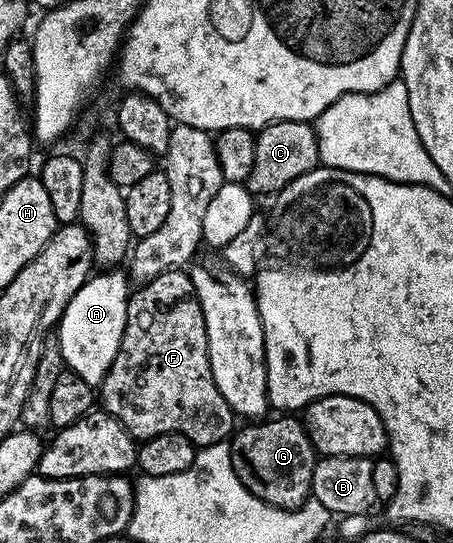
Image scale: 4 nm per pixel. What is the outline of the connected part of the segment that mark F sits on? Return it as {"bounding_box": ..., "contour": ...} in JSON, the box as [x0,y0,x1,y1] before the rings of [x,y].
{"bounding_box":[98,269,233,448],"contour":[[[183,269],[162,272],[162,276],[154,276],[154,280],[137,285],[131,291],[122,344],[118,356],[114,356],[114,364],[110,364],[98,387],[98,402],[137,440],[163,434],[185,434],[197,448],[203,448],[223,442],[233,433],[233,412],[222,392],[218,392],[218,384],[214,384],[210,372],[206,320],[202,316],[191,273]]]}

